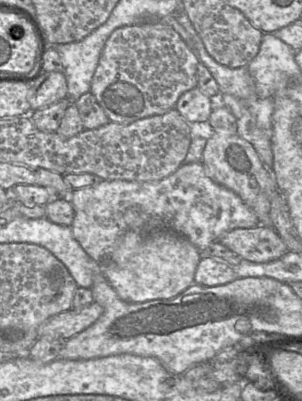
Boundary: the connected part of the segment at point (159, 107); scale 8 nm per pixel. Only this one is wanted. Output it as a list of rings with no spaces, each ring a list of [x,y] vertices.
[[[164,21],[120,27],[102,49],[90,92],[110,121],[132,123],[168,112],[184,92],[197,87],[199,63],[196,54]]]

